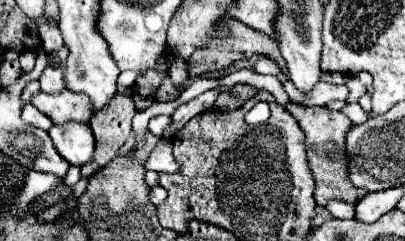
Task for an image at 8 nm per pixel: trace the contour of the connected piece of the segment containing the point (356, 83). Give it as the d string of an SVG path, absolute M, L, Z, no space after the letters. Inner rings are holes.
M357 74L357 76L349 76L349 80L347 80L347 88L349 88L349 96L347 96L347 104L351 104L351 102L357 102L365 92L367 92L367 88L369 88L369 78L367 78L367 74L365 74L365 78L363 78L363 74Z

